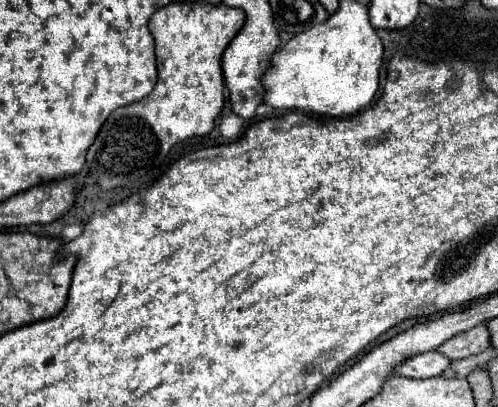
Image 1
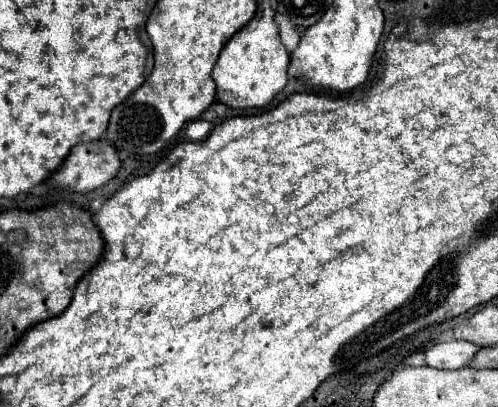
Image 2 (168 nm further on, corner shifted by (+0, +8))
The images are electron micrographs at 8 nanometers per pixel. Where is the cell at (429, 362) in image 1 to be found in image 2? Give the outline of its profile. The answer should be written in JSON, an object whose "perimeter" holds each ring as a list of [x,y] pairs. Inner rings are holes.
{"perimeter":[[[466,340],[438,342],[424,350],[424,364],[432,366],[432,368],[444,368],[444,370],[462,368],[472,360],[472,356],[478,350],[480,350],[478,346],[474,346],[472,342],[466,342]]]}

